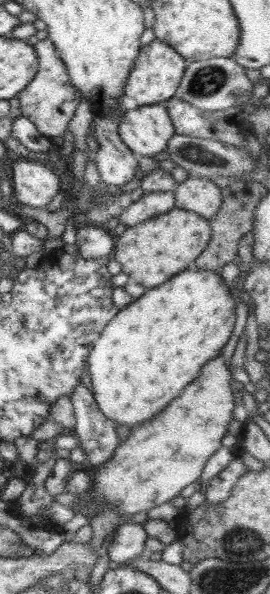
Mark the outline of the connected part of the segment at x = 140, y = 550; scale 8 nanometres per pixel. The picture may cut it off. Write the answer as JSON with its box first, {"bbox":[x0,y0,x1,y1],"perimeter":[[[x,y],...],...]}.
{"bbox":[107,522,148,564],"perimeter":[[[122,522],[107,544],[109,559],[112,563],[126,564],[133,558],[144,556],[144,544],[148,538],[142,525]]]}

